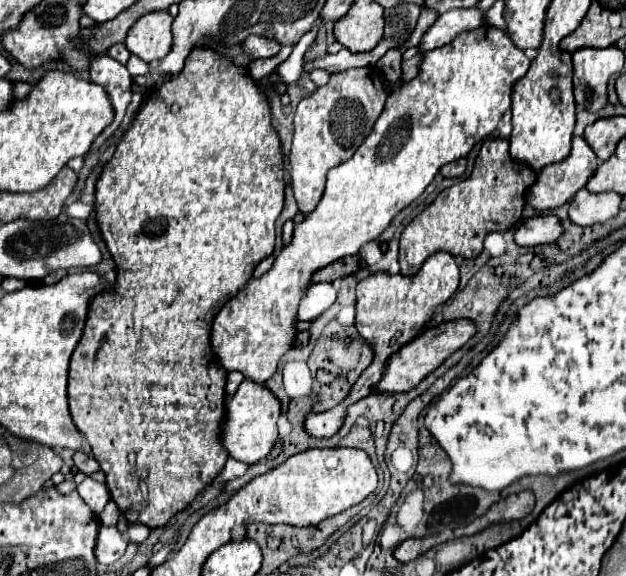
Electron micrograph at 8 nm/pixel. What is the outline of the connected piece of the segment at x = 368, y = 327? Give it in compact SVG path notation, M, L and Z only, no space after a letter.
M438 251L438 253L430 255L424 261L424 265L420 267L420 271L412 277L406 277L400 273L392 275L386 271L378 271L378 273L364 277L356 285L356 329L358 329L360 337L364 337L372 345L376 359L358 377L358 381L352 385L352 389L344 401L340 401L336 407L328 409L326 413L306 417L304 427L312 437L326 439L326 437L332 437L338 433L338 429L342 427L342 423L346 419L348 407L354 405L356 401L364 399L366 395L370 395L370 387L374 383L378 383L378 379L382 377L388 355L398 351L404 343L408 343L410 339L414 339L420 333L424 323L430 321L434 309L438 305L442 305L444 301L448 301L450 295L458 289L458 279L460 279L458 277L458 265L456 265L454 257L450 253Z

